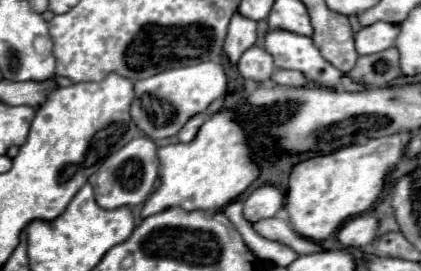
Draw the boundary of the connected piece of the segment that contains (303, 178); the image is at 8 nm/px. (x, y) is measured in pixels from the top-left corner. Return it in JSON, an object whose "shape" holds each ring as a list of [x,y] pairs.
{"shape":[[[394,133],[388,137],[368,139],[364,143],[346,145],[332,153],[320,153],[296,163],[290,173],[290,187],[285,198],[294,231],[312,241],[324,241],[334,235],[344,221],[372,209],[384,191],[386,175],[394,169],[402,155],[402,135]]]}

